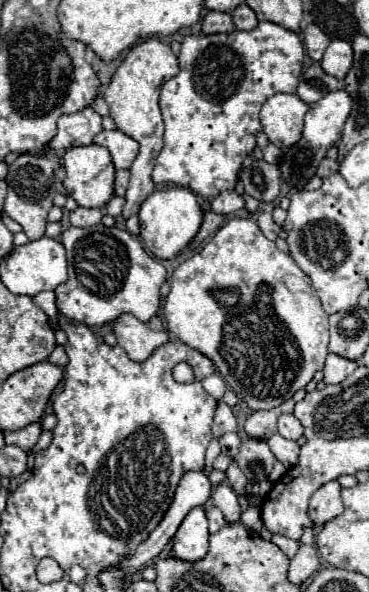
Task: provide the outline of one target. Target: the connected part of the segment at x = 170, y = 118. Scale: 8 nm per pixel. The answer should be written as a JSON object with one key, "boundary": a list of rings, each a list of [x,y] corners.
{"boundary":[[[258,22],[258,26],[254,30],[248,30],[248,32],[242,32],[242,30],[234,30],[230,34],[190,34],[182,40],[182,48],[180,48],[180,54],[178,54],[178,60],[180,60],[180,74],[170,78],[164,86],[162,86],[162,92],[160,92],[160,110],[162,110],[162,118],[166,130],[164,130],[163,140],[164,146],[162,152],[158,154],[156,158],[156,166],[154,166],[154,172],[152,172],[152,182],[154,184],[162,184],[162,182],[174,182],[174,184],[180,184],[184,188],[190,188],[192,192],[204,196],[204,198],[214,198],[216,194],[220,194],[222,190],[230,190],[234,188],[236,184],[236,176],[238,176],[238,170],[244,162],[246,156],[252,154],[252,150],[256,148],[256,134],[262,132],[262,124],[260,124],[260,108],[262,104],[272,96],[272,94],[278,94],[278,92],[296,92],[296,86],[298,86],[298,78],[302,74],[302,64],[304,64],[304,48],[302,48],[302,42],[298,38],[296,32],[292,30],[286,30],[274,22]]]}

